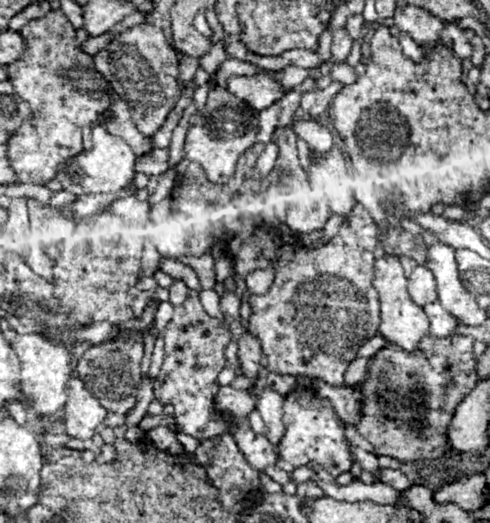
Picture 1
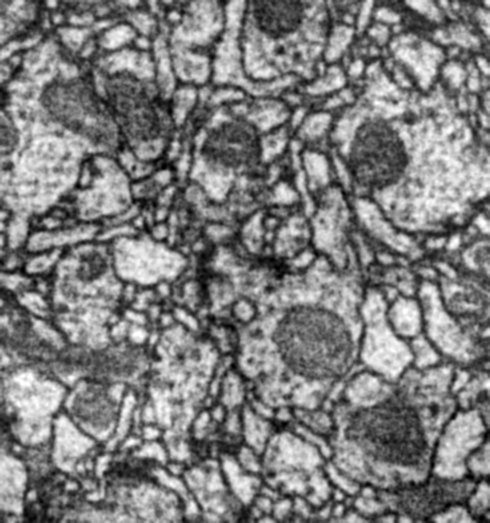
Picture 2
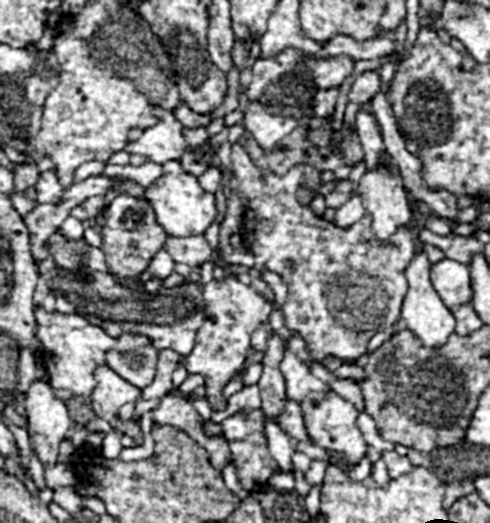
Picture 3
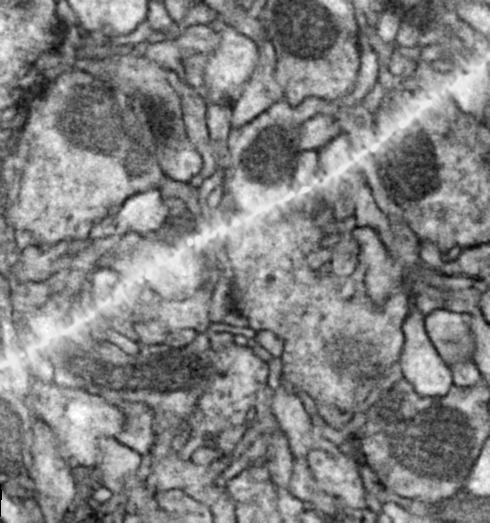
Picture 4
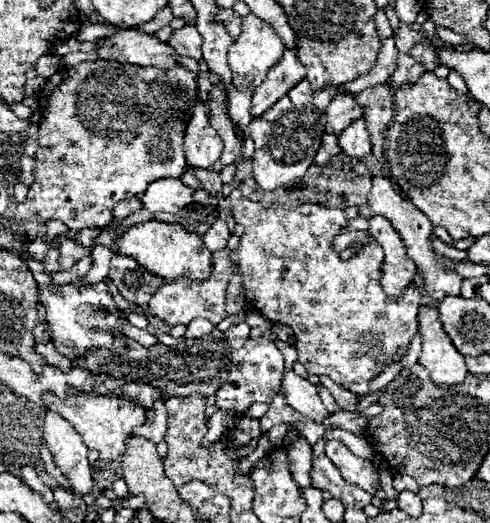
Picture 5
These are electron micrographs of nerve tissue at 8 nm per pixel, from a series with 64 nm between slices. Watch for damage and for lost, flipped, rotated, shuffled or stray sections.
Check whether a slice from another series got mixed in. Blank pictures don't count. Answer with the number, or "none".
none

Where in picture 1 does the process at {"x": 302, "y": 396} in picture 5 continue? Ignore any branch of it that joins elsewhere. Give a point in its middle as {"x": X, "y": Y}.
{"x": 270, "y": 403}

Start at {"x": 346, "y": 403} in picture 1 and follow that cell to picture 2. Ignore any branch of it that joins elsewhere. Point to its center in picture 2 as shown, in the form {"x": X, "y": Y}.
{"x": 322, "y": 423}

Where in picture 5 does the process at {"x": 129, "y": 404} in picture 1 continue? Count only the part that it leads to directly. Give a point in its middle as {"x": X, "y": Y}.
{"x": 154, "y": 430}

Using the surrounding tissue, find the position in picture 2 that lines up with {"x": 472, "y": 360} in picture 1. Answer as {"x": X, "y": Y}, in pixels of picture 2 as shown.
{"x": 455, "y": 387}

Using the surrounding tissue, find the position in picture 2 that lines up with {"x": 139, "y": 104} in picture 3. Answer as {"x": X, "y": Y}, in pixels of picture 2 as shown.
{"x": 88, "y": 156}

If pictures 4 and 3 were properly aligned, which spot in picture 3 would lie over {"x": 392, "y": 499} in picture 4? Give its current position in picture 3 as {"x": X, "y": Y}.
{"x": 388, "y": 445}

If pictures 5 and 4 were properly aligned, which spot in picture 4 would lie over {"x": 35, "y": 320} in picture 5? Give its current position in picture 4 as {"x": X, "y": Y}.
{"x": 11, "y": 332}

